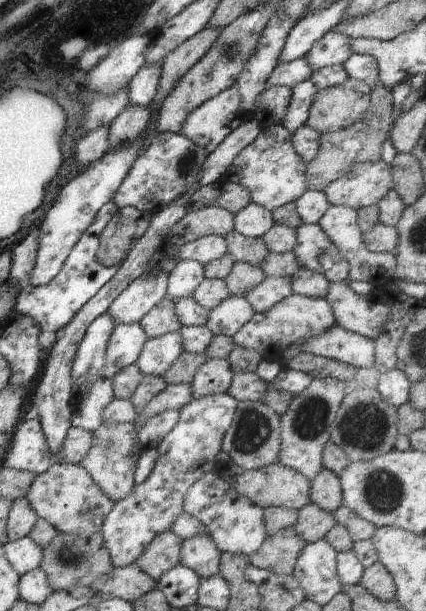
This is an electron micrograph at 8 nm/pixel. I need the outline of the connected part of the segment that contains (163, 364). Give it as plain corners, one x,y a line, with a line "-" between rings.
171,332
158,338
148,339
136,366
144,376
163,377
183,352
183,338
180,332

